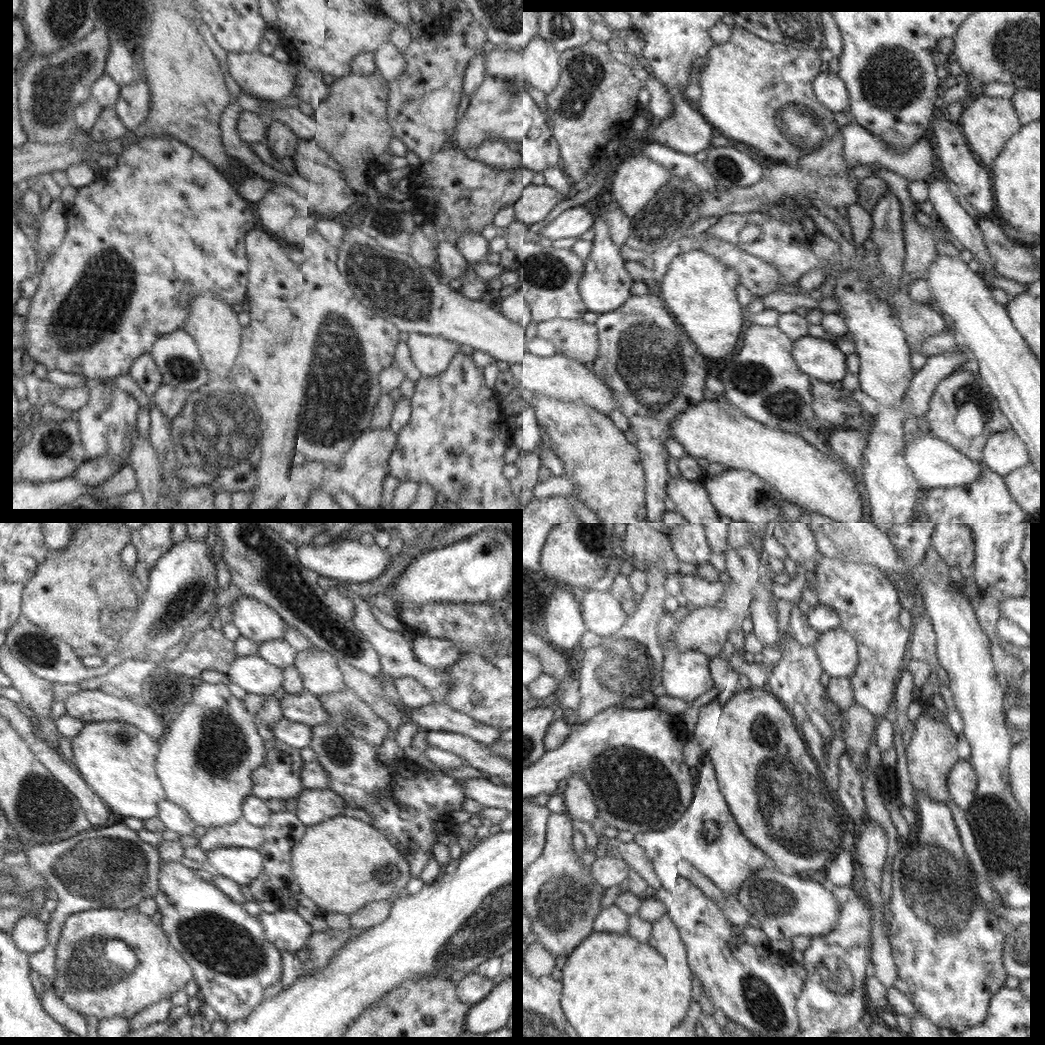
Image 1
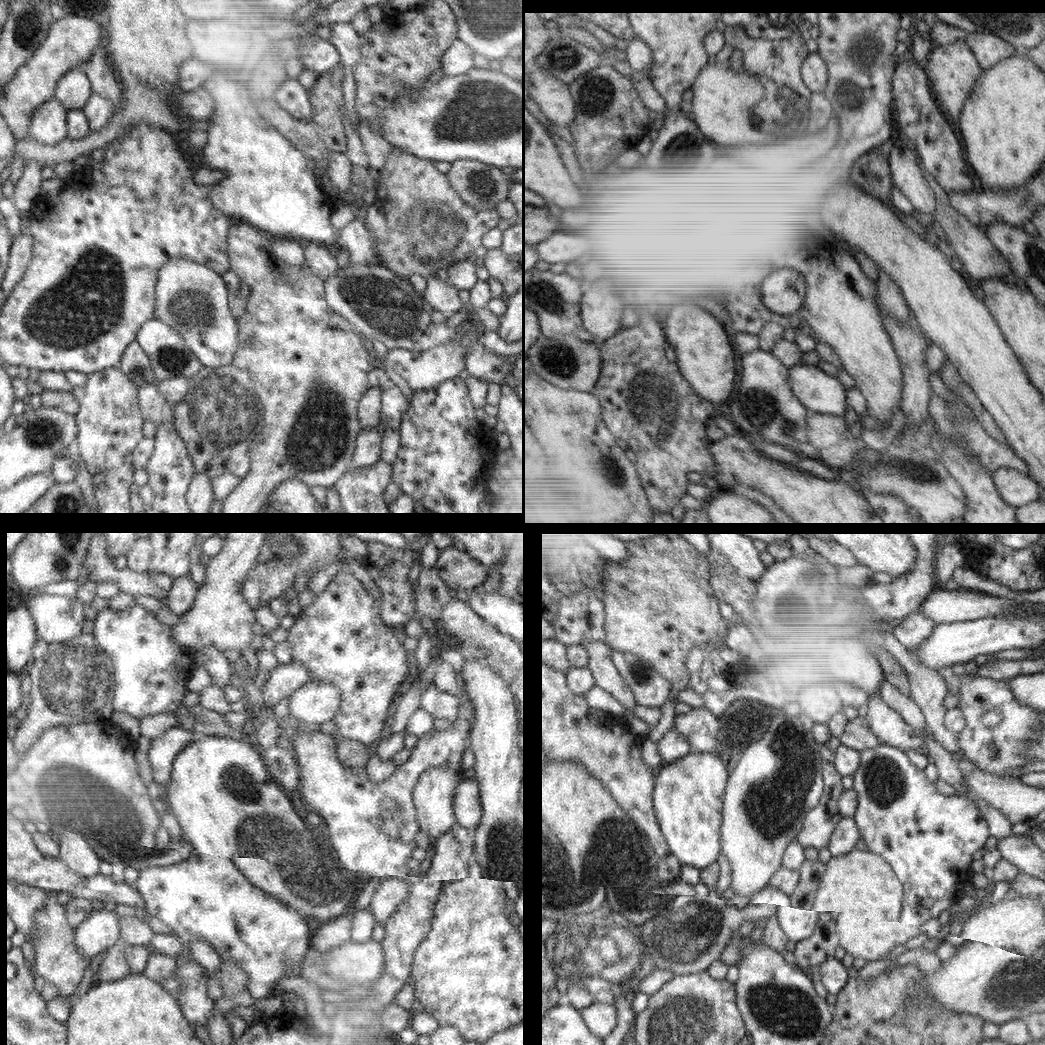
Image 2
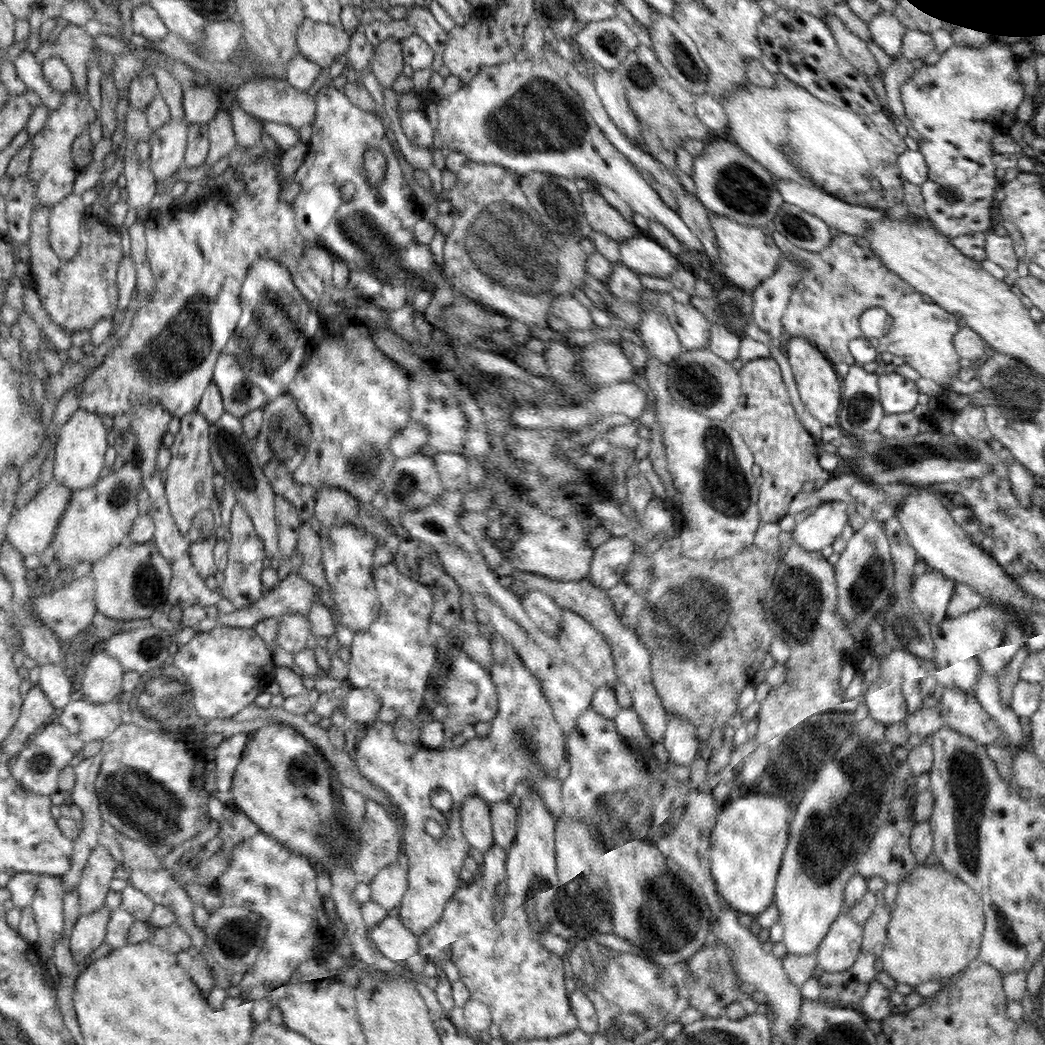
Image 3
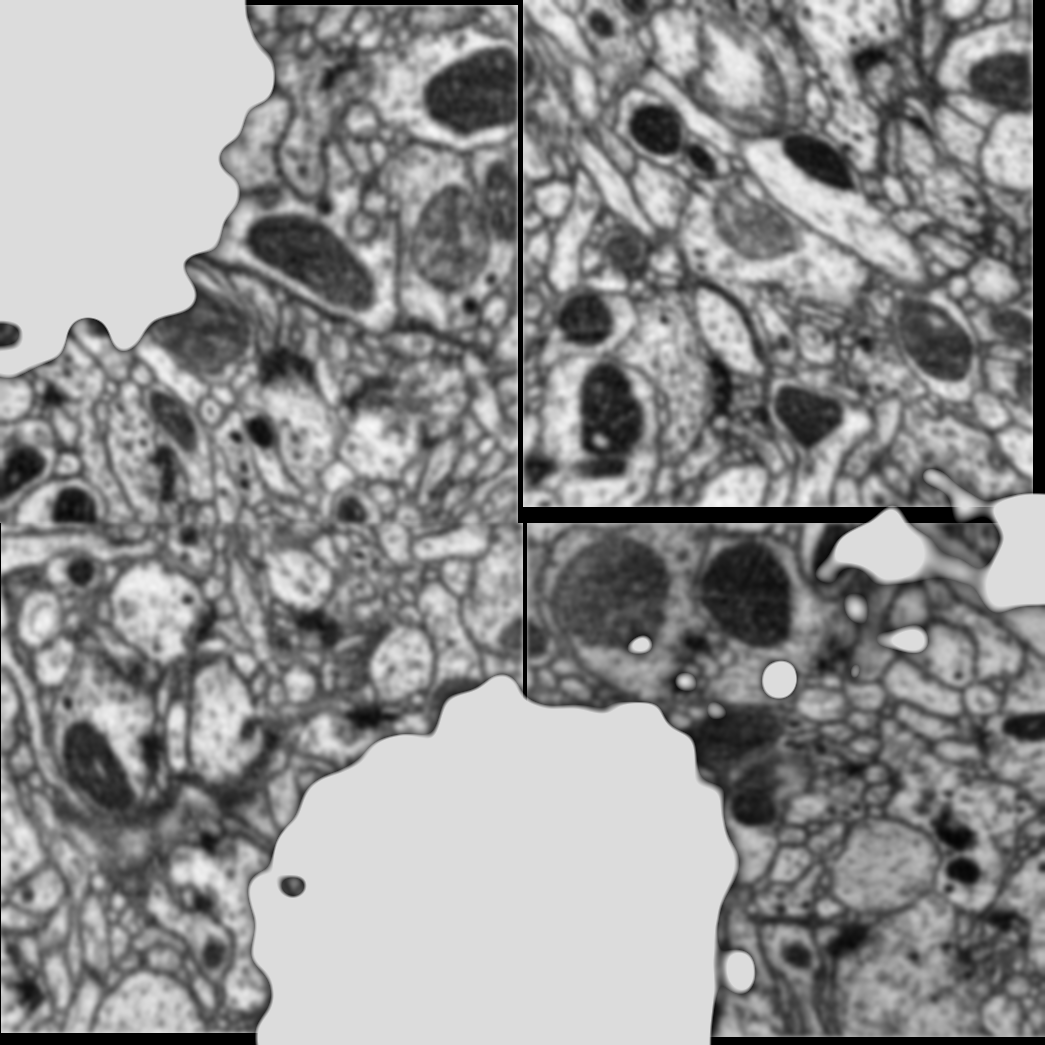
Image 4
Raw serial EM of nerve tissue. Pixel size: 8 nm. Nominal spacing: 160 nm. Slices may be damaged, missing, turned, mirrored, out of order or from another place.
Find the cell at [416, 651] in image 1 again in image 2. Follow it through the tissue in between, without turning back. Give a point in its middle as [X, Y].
[1044, 691]

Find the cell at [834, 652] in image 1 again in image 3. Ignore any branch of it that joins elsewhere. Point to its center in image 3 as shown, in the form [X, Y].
[361, 705]

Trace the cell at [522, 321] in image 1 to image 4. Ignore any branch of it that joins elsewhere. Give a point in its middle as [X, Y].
[563, 268]

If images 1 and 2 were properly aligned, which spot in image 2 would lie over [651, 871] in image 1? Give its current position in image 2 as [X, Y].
[162, 918]

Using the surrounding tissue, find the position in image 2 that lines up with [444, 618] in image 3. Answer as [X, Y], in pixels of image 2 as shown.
[389, 617]

